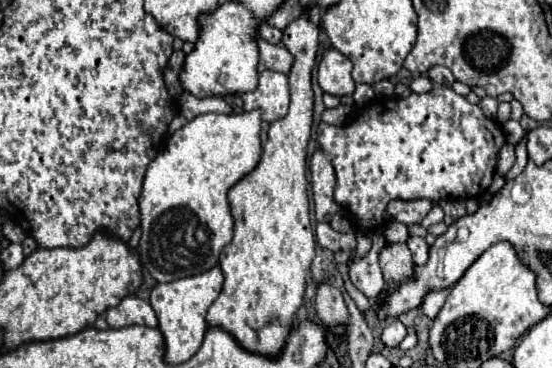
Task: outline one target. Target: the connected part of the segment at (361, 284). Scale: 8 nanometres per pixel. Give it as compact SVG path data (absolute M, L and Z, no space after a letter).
M374 232L371 251L365 257L361 257L361 259L351 257L351 261L347 263L351 283L365 297L369 297L371 301L377 299L377 295L385 287L385 281L383 281L383 275L381 275L381 269L379 269L379 263L377 263L377 251L381 251L386 244L387 241L384 235L379 232Z

